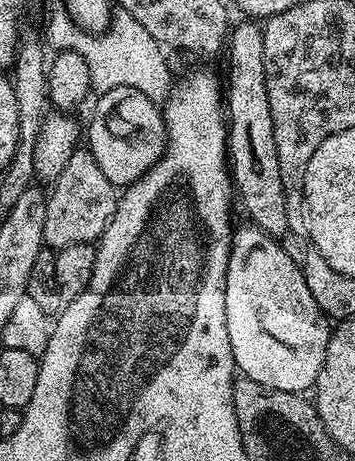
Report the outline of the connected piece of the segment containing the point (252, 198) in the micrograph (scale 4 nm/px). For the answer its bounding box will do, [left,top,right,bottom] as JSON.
[224,19,288,239]

